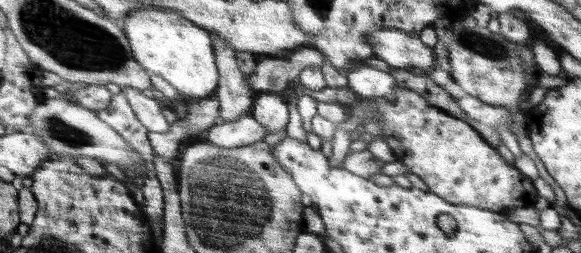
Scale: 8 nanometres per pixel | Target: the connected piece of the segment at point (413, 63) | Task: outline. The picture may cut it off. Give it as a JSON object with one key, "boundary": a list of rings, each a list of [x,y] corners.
{"boundary":[[[379,29],[366,34],[366,43],[372,56],[383,60],[391,67],[419,67],[425,73],[436,64],[434,52],[419,38],[397,29]]]}

